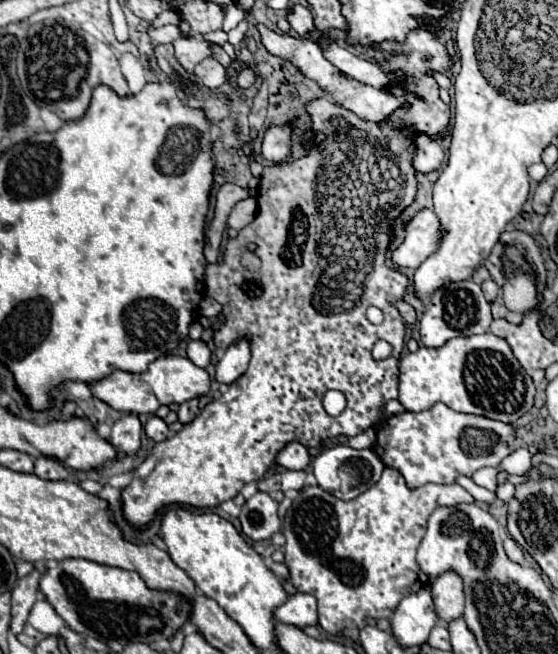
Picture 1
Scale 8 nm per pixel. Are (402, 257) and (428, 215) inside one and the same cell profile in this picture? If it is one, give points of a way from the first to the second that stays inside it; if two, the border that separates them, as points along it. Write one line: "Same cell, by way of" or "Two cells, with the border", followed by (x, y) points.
Same cell, by way of (404, 255), (410, 230)

